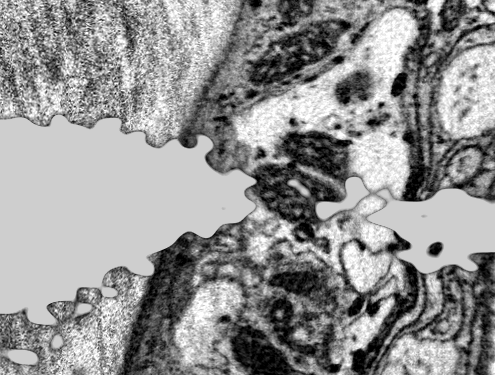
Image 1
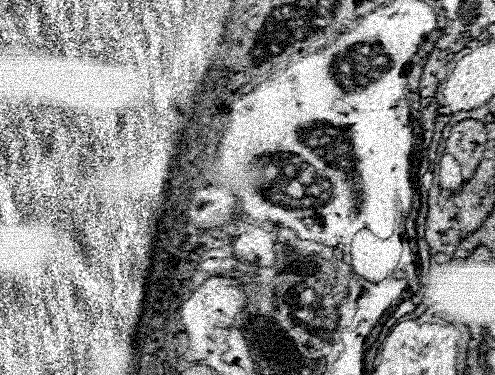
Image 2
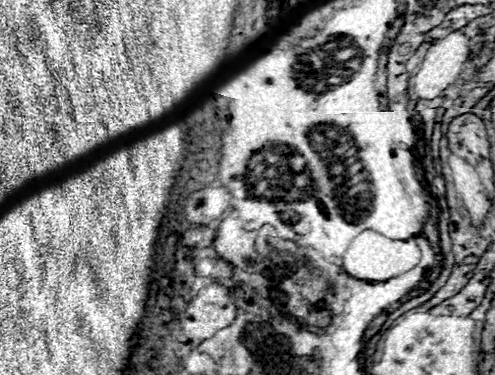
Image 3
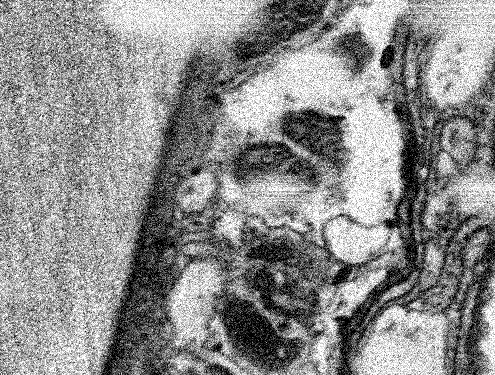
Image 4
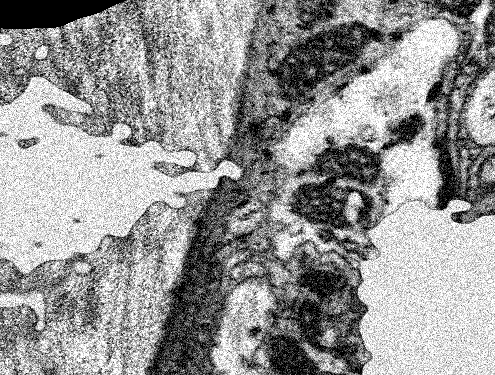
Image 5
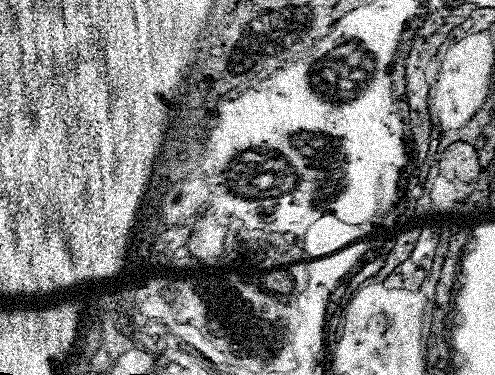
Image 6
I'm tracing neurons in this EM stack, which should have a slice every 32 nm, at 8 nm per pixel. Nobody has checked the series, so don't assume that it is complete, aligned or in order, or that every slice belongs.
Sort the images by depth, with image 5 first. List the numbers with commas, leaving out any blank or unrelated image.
5, 1, 4, 2, 6, 3

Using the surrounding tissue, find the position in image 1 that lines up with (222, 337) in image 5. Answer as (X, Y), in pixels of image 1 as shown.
(187, 321)

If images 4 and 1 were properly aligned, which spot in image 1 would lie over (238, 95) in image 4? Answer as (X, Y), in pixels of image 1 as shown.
(245, 117)

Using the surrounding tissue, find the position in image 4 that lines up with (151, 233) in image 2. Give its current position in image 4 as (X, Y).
(139, 218)

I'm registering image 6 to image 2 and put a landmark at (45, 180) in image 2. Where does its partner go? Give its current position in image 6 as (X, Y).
(32, 116)

